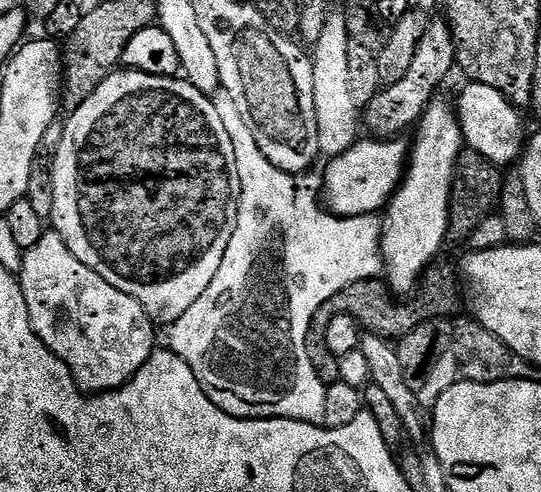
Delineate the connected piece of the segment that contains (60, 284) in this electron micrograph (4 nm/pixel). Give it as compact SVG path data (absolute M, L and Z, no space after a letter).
M45 232L33 248L25 251L23 266L17 271L19 287L23 289L27 311L31 317L31 326L35 334L45 345L58 356L69 368L75 385L84 392L101 394L108 390L120 390L131 377L151 358L157 349L155 342L156 323L141 308L133 296L113 288L97 272L93 272L61 240L61 236L54 232Z

